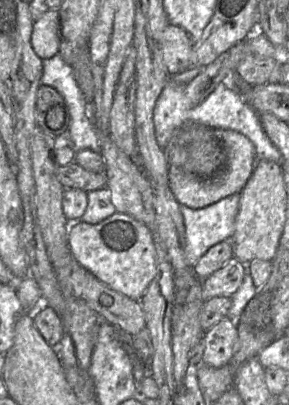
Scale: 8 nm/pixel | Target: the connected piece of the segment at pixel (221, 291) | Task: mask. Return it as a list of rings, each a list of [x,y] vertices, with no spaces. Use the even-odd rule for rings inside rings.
[[[233,256],[221,269],[202,280],[202,300],[231,297],[242,284],[245,273],[246,265]]]

